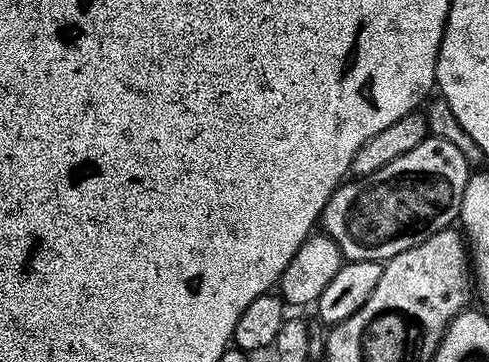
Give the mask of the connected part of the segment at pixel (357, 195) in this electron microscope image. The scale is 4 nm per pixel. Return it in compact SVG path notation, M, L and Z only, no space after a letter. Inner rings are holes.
M434 134L427 135L416 147L408 150L408 154L396 158L396 162L388 162L388 166L376 170L376 174L350 178L339 184L322 211L321 231L332 238L347 261L388 261L396 254L424 242L424 238L432 238L432 234L451 227L459 219L464 190L471 175L472 167L466 161L465 154L452 141Z

